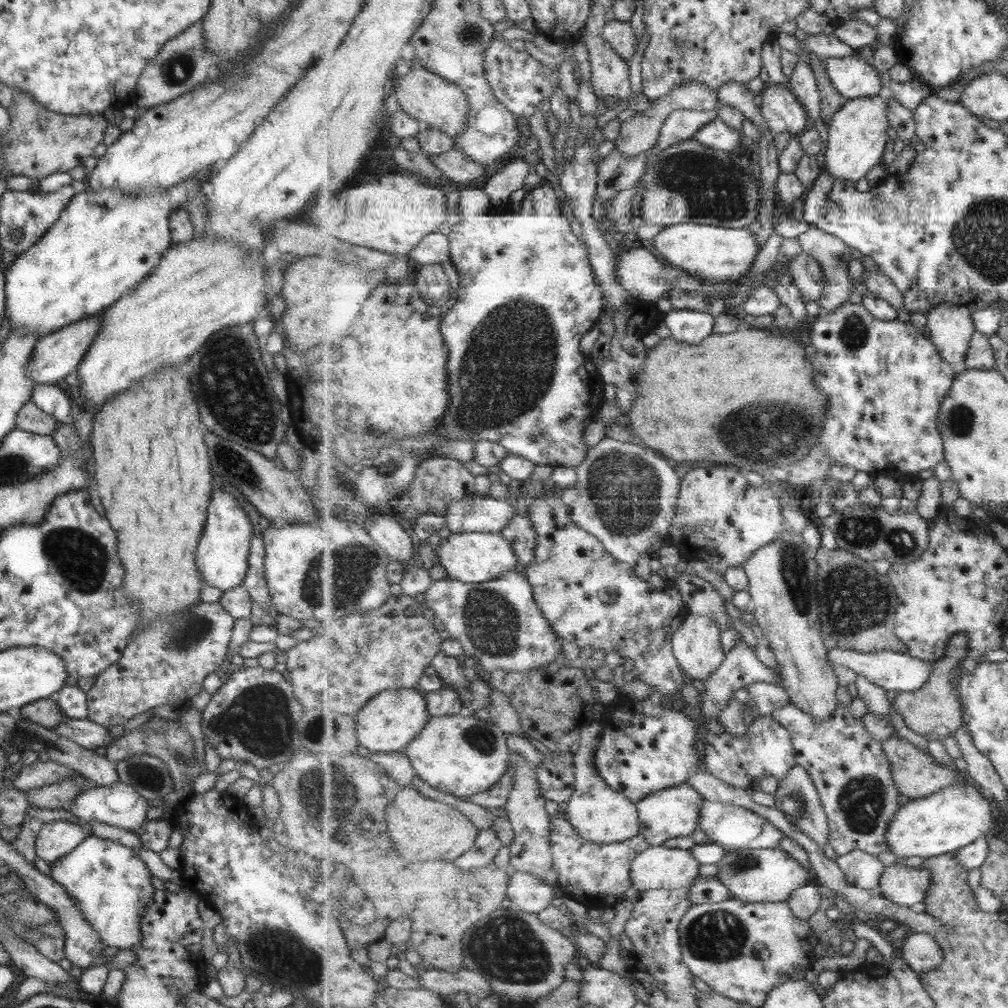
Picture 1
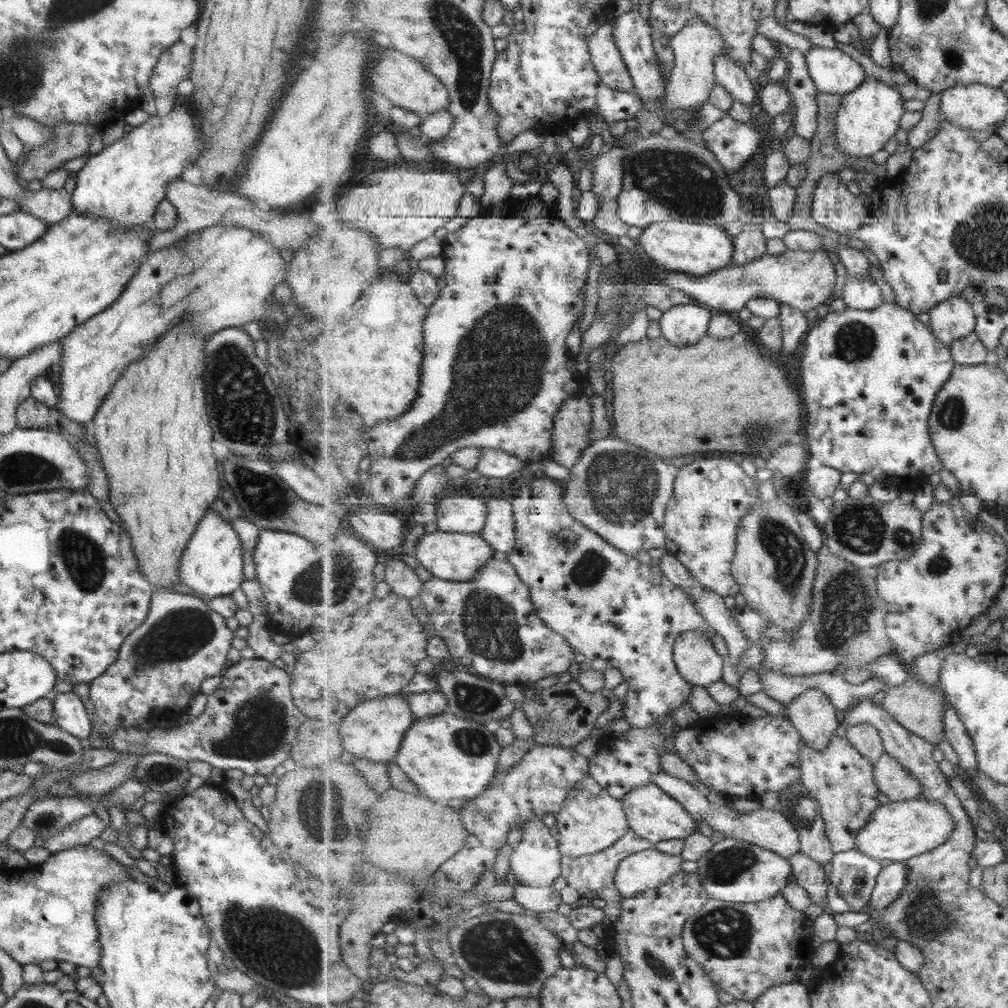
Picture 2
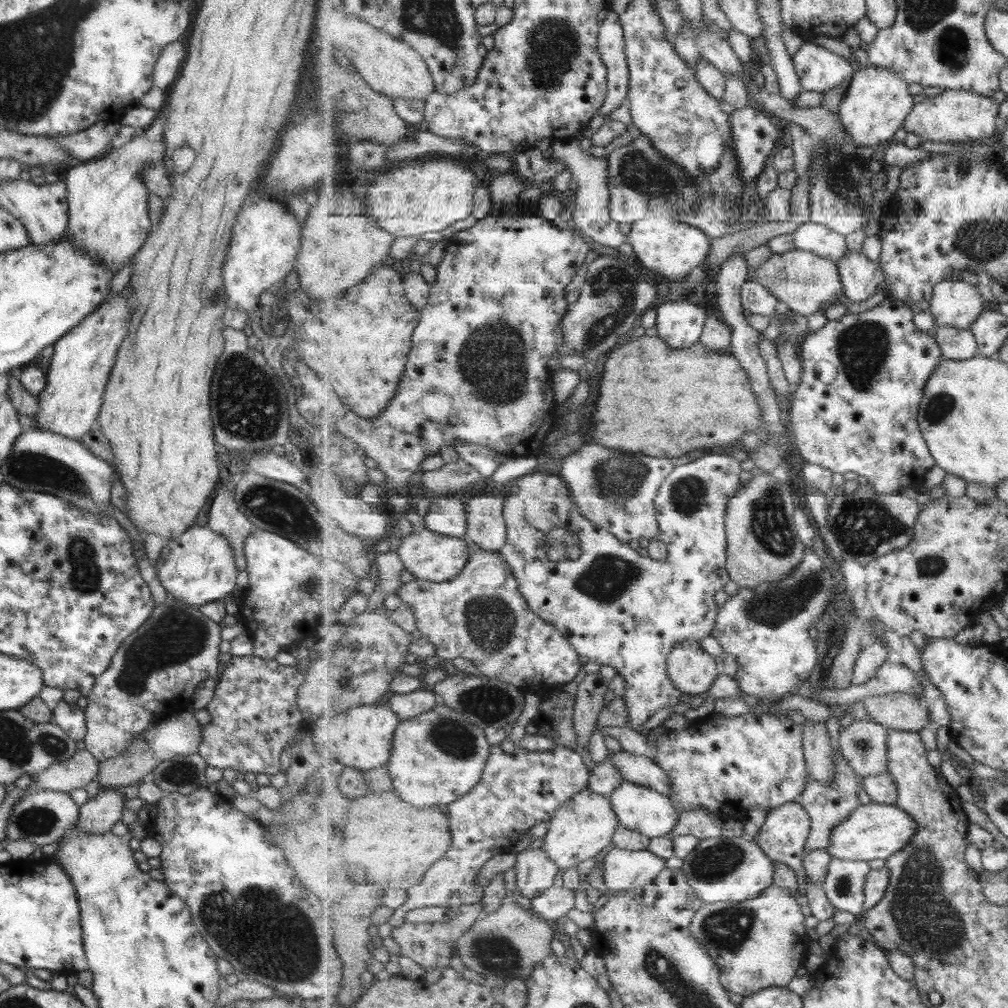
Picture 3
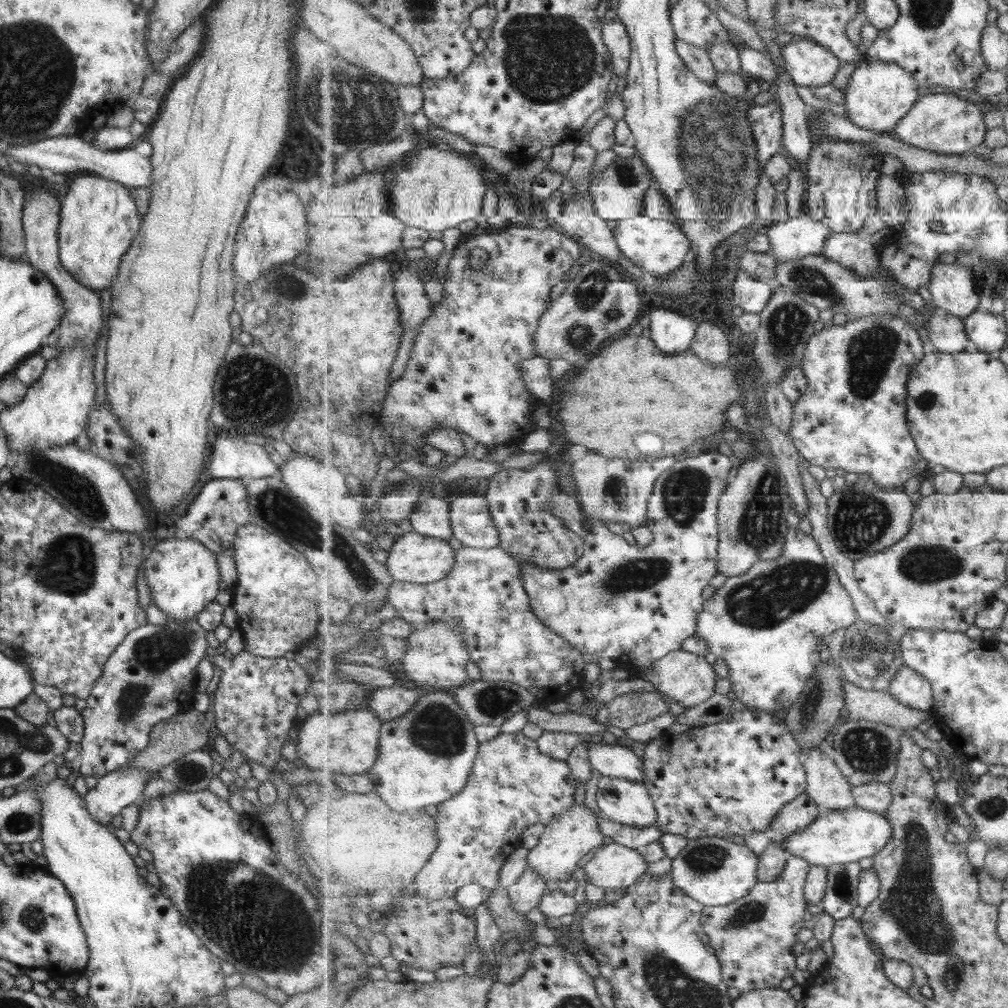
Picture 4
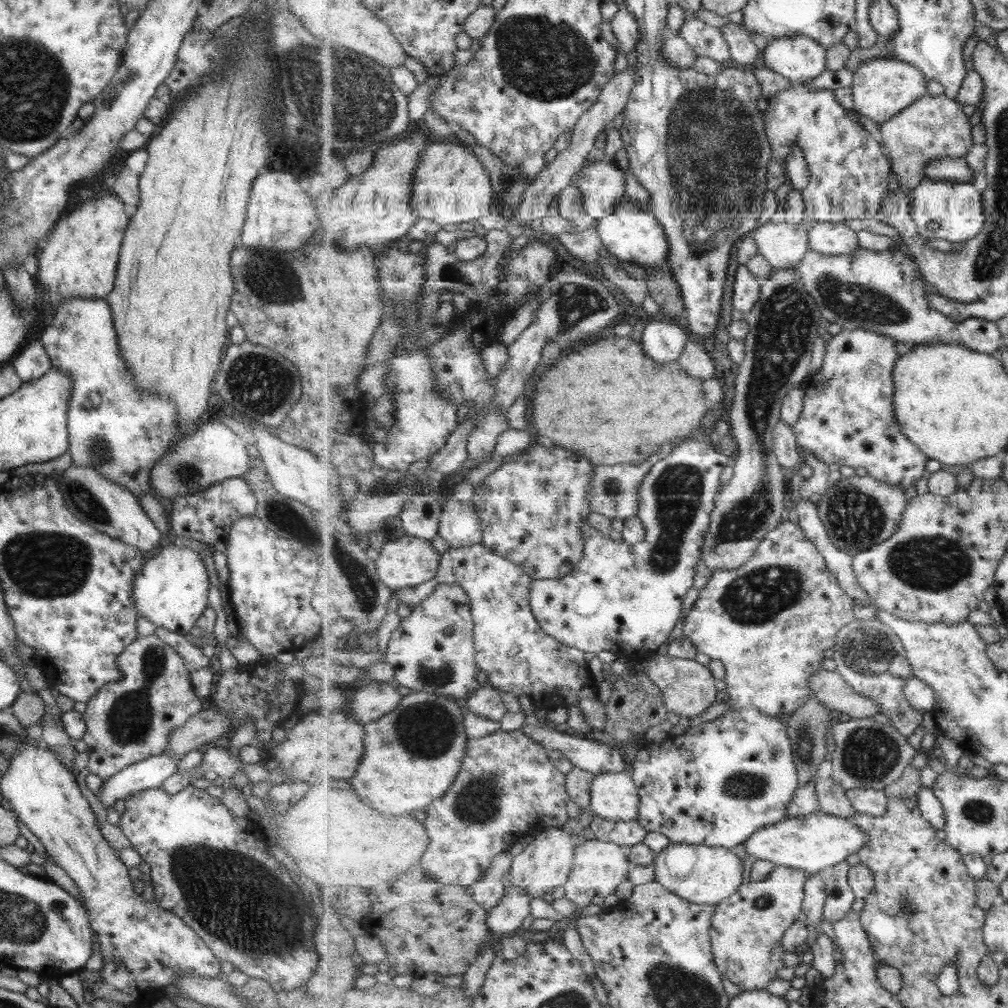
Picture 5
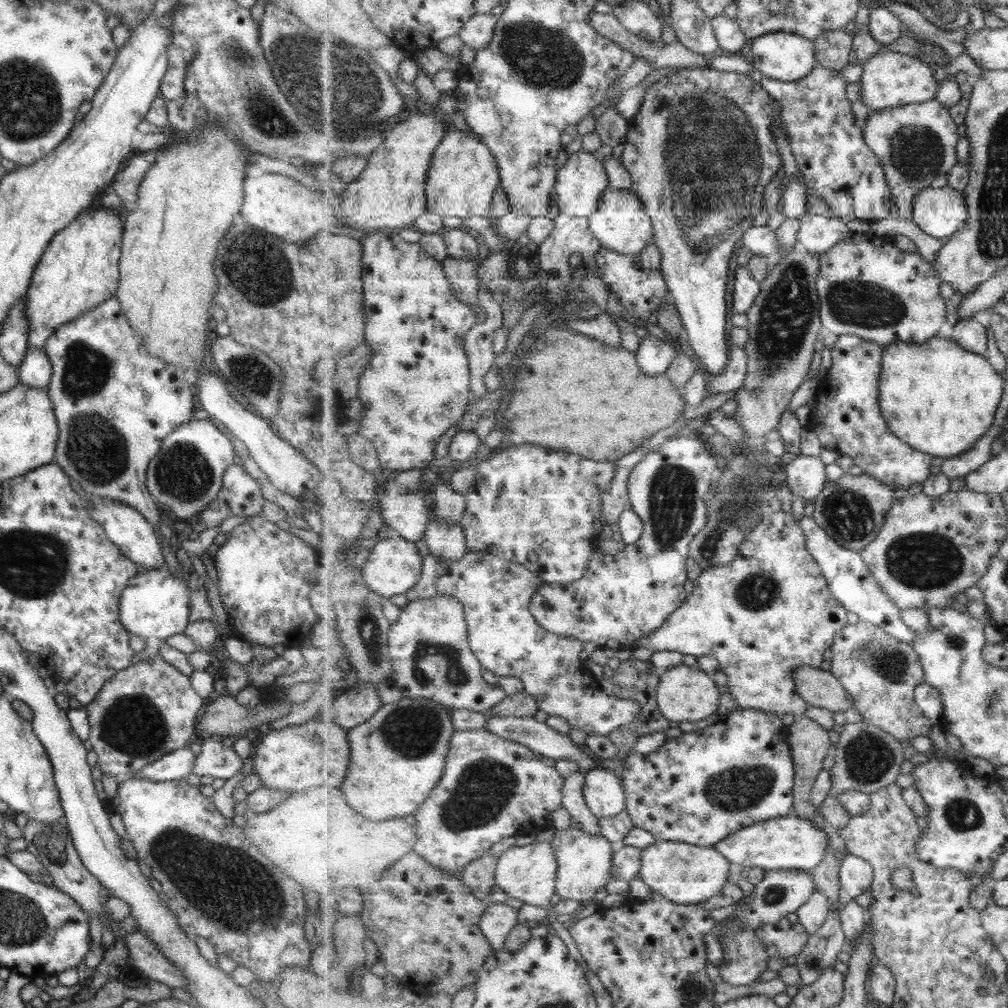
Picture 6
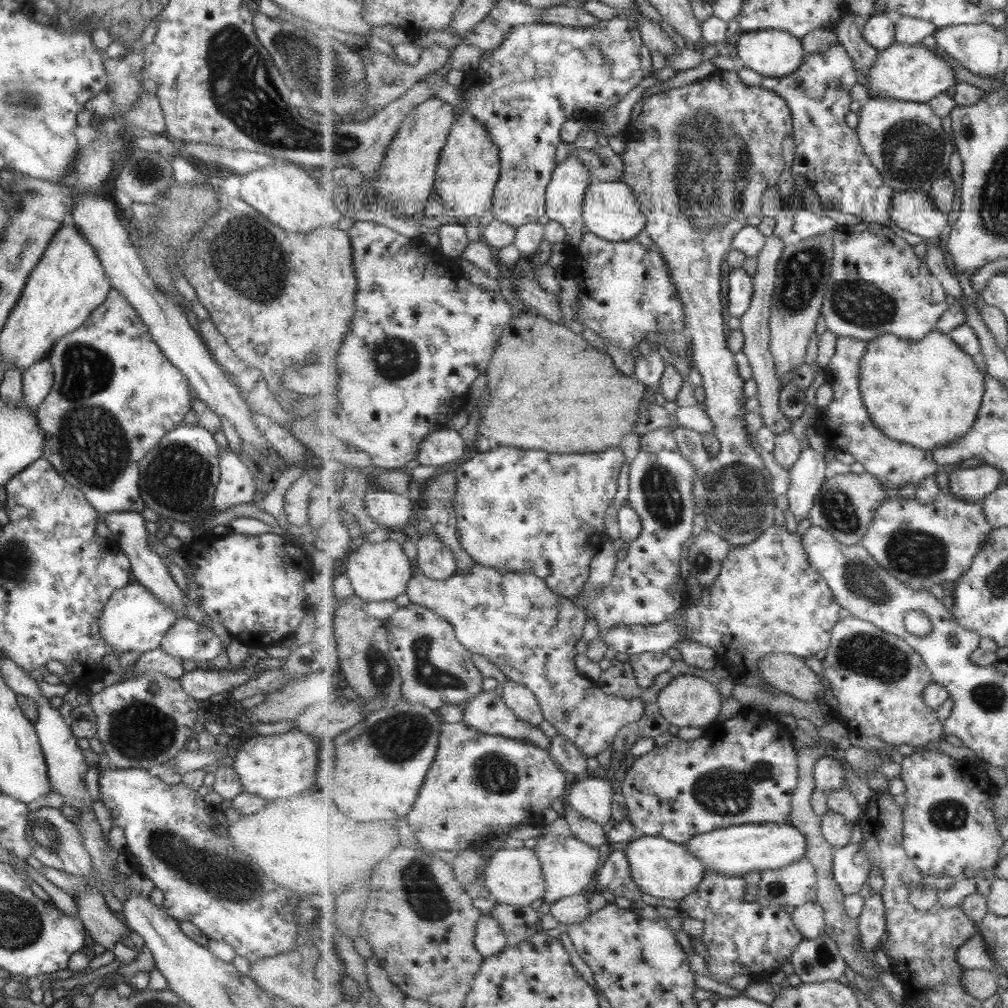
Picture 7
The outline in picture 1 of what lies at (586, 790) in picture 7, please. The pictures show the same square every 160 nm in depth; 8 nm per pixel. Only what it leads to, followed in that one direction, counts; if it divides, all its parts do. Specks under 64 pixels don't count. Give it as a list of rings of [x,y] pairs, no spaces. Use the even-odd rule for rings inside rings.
[[[688,782],[647,795],[637,803],[641,835],[645,836],[650,846],[667,845],[672,839],[691,836],[695,830],[701,828],[700,810],[705,801],[706,798]]]

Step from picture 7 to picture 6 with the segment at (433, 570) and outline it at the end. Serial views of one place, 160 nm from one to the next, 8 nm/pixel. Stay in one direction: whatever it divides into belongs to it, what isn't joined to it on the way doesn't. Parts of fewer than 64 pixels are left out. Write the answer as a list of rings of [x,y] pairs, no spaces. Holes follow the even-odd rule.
[[[433,518],[424,534],[429,554],[441,560],[457,562],[467,554],[467,539],[462,524],[450,524],[445,519]]]

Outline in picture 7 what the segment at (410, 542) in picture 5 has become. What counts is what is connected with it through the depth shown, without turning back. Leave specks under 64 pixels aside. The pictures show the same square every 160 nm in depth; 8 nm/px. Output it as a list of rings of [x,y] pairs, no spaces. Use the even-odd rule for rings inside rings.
[[[389,539],[376,543],[356,541],[355,545],[342,552],[330,567],[331,578],[357,596],[371,602],[391,600],[399,594],[407,593],[409,581],[414,573],[415,561],[405,556],[401,543]]]

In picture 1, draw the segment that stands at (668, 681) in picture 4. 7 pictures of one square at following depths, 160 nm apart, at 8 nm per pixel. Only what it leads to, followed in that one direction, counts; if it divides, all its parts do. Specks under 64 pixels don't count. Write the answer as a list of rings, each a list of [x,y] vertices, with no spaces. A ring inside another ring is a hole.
[[[689,613],[685,623],[672,638],[671,650],[677,660],[677,664],[684,670],[685,675],[697,680],[709,680],[710,676],[724,663],[727,652],[724,651],[723,630],[717,625],[717,621],[705,616],[696,616]]]

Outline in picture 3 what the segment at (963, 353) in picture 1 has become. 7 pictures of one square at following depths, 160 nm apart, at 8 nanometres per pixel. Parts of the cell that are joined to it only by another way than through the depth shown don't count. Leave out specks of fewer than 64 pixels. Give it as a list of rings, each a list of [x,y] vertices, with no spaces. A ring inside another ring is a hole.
[[[956,276],[936,284],[929,309],[937,326],[969,329],[986,305],[978,285],[969,284]]]

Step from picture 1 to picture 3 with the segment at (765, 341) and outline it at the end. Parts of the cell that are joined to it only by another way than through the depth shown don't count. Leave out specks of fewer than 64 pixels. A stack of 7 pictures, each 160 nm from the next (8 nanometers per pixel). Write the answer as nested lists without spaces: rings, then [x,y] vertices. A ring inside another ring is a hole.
[[[659,336],[635,337],[627,344],[614,349],[611,358],[605,362],[591,432],[595,434],[595,440],[599,444],[609,444],[609,448],[627,452],[633,450],[647,456],[667,457],[672,460],[697,448],[711,450],[717,446],[740,446],[741,440],[748,432],[757,433],[764,438],[765,410],[761,412],[757,396],[751,394],[749,378],[749,373],[741,362],[733,357],[730,350],[713,351],[701,342],[691,348],[672,349]]]

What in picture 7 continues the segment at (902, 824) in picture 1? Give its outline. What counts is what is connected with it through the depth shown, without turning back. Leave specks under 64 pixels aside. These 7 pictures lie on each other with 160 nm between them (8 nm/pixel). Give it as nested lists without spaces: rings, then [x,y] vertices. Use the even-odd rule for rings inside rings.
[[[787,823],[747,824],[721,828],[715,832],[695,836],[684,846],[693,855],[701,858],[709,870],[733,877],[789,867],[789,864],[804,859],[809,852],[809,842],[805,839],[805,834],[795,825]]]

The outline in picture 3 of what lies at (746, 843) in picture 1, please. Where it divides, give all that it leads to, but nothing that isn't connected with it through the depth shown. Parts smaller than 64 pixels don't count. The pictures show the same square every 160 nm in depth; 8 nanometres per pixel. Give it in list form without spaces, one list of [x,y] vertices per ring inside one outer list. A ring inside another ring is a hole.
[[[620,750],[612,753],[612,761],[620,768],[627,781],[657,789],[667,796],[673,795],[674,784],[653,758]],[[795,800],[770,810],[764,824],[755,835],[755,842],[761,849],[765,850],[765,853],[774,862],[783,862],[783,864],[787,864],[795,872],[795,876],[797,876],[797,888],[799,888],[798,894],[800,896],[806,895],[805,888],[807,886],[805,880],[807,876],[803,858],[811,830],[812,820],[809,817],[809,813],[805,810],[800,800]]]

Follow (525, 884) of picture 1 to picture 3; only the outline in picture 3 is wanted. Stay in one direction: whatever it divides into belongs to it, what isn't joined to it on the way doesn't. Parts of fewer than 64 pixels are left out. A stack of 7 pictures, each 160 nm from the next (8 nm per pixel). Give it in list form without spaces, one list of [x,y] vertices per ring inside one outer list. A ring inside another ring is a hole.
[[[557,883],[531,899],[531,906],[543,919],[563,920],[575,908],[575,893]]]

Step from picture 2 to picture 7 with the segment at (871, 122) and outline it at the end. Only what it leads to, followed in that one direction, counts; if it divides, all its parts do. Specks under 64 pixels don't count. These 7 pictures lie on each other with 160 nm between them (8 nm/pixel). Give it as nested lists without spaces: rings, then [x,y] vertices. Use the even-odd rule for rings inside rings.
[[[895,42],[889,48],[880,51],[876,65],[870,69],[867,78],[873,97],[918,103],[928,103],[958,83],[953,67],[942,59],[939,53],[921,43],[910,45]]]

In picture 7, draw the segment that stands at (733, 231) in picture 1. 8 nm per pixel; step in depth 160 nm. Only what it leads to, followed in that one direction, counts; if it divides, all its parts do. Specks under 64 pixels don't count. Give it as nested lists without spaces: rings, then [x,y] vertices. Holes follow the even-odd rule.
[[[593,180],[585,195],[584,221],[589,232],[615,242],[635,240],[646,227],[647,216],[640,209],[640,201],[633,189],[621,181],[605,182]]]

